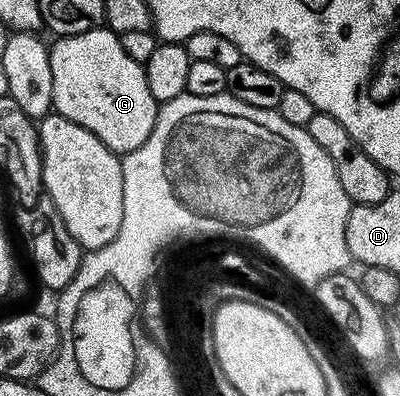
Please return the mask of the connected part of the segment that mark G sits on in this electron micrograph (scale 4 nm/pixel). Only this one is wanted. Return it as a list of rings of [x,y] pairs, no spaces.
[[[108,26],[52,41],[51,82],[56,115],[67,118],[95,134],[99,142],[118,154],[143,146],[157,121],[157,100],[151,98],[145,69],[135,58],[127,58],[118,33]]]

